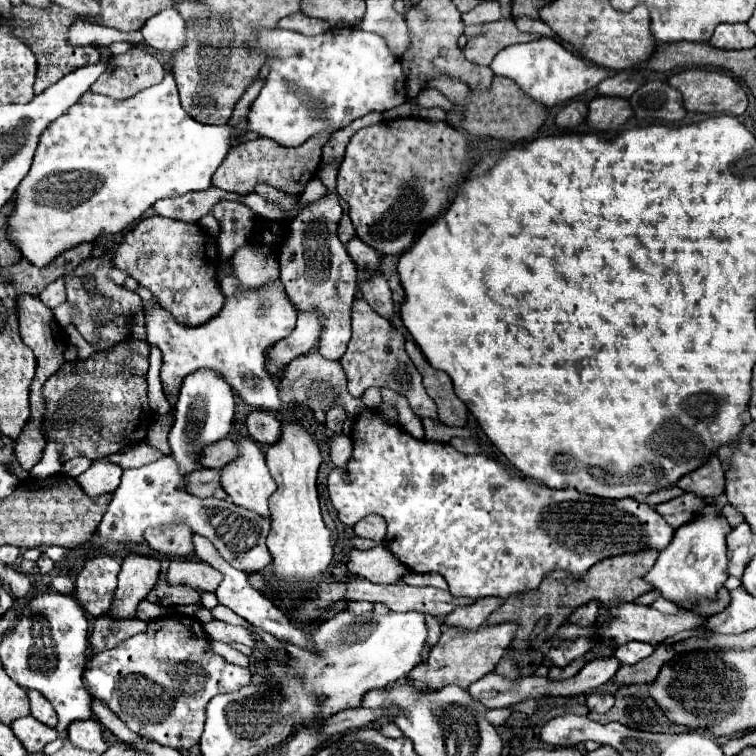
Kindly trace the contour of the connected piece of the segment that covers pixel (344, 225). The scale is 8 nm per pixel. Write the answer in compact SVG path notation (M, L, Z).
M343 214L343 216L341 216L337 232L339 232L337 236L339 236L339 240L341 240L343 244L347 244L347 240L355 238L355 228L353 228L353 224L351 224L351 220L349 220L349 214Z

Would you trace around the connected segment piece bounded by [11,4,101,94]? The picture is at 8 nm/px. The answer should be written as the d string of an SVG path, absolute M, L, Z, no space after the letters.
M21 4L21 6L13 6L11 8L11 26L13 26L13 34L31 48L31 52L37 58L37 80L35 80L35 94L41 94L45 88L49 88L51 84L59 82L65 74L87 66L87 64L97 64L101 60L101 52L99 48L93 46L71 46L69 40L65 38L65 32L69 30L69 24L73 24L75 20L75 12L65 12L65 8L57 8L57 4L53 4L53 8L45 8L45 12L41 12L41 8L29 8L29 4Z

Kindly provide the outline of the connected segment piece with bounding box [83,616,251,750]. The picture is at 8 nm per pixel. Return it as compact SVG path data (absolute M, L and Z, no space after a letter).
M177 616L153 620L147 632L135 634L113 650L95 654L83 676L89 694L117 712L129 730L177 750L199 742L205 704L213 696L239 690L251 682L247 668L229 664L209 650L209 638L197 620L177 620Z

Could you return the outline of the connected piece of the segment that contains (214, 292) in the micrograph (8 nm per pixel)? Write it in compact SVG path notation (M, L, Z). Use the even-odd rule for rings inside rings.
M149 216L139 220L119 244L111 244L105 252L111 254L115 268L127 272L141 286L149 288L161 306L177 318L177 322L199 326L211 316L217 316L223 308L223 294L217 280L221 258L217 256L217 242L207 238L209 232L197 224L165 216Z

